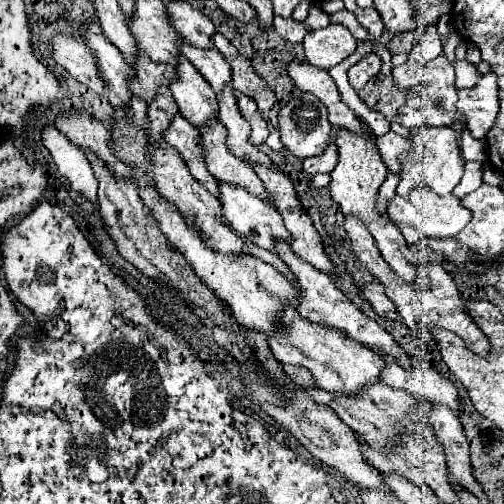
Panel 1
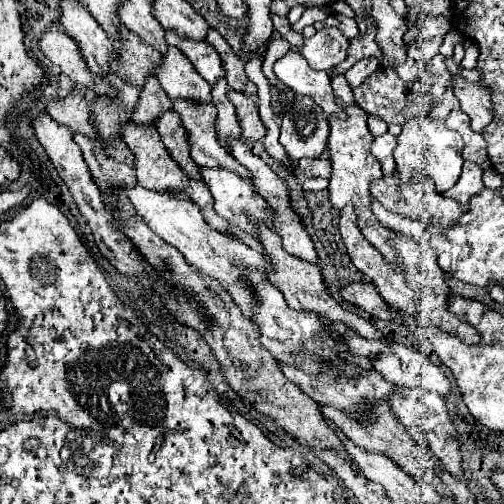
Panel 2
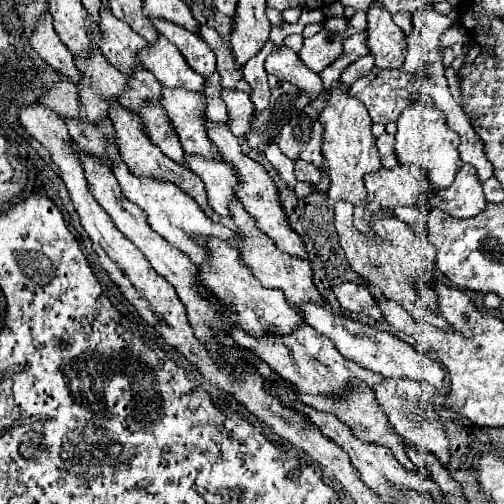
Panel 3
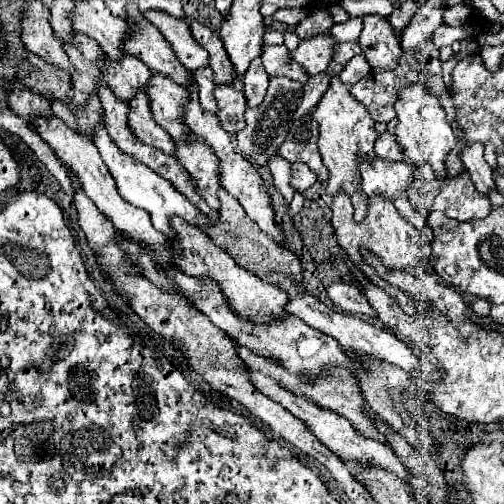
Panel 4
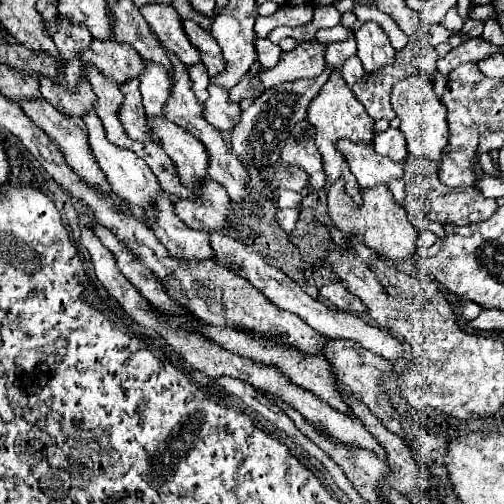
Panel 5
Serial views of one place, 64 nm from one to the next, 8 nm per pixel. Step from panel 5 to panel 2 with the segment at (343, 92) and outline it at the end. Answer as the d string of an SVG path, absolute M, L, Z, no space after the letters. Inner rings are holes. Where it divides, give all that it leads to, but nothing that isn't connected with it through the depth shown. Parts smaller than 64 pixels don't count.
M336 96L336 104L346 112L346 118L344 120L338 116L328 118L330 136L328 136L326 148L328 148L328 158L332 162L332 176L330 176L330 184L328 184L330 202L336 208L344 208L346 204L352 204L354 212L358 216L360 232L366 236L368 242L372 242L376 248L380 248L380 252L384 254L386 260L390 260L394 264L396 262L396 250L388 244L388 228L384 228L370 210L370 204L372 204L370 182L376 178L382 178L384 174L382 174L380 162L370 152L370 144L372 144L374 136L368 130L368 114L356 104L346 106L338 96Z

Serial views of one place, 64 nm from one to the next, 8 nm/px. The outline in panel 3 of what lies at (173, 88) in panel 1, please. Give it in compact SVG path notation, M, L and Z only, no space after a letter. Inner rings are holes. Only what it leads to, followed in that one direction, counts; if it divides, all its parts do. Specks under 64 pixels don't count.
M160 34L158 40L138 52L138 60L168 88L186 88L194 92L202 92L204 88L204 78L198 72L192 72L184 56L180 56L180 50Z

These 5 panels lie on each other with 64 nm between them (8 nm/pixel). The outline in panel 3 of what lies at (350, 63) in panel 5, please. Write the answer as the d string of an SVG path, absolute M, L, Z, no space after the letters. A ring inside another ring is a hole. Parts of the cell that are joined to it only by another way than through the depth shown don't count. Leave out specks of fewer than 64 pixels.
M368 54L368 56L364 56L364 58L356 60L354 64L350 64L350 66L342 72L340 82L342 82L344 86L348 86L348 88L350 88L358 78L362 78L364 74L368 74L372 68L374 68L374 58Z

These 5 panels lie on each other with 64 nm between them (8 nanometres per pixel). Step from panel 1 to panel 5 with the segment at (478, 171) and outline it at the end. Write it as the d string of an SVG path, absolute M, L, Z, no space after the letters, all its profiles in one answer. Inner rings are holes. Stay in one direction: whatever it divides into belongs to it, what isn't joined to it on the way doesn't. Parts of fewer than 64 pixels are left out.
M406 156L404 158L404 180L406 180L406 196L404 196L404 210L412 224L420 226L424 220L438 222L442 226L446 224L474 224L474 222L484 222L496 212L496 200L484 198L482 192L476 186L470 188L446 188L438 178L436 178L437 164L425 158L416 156Z

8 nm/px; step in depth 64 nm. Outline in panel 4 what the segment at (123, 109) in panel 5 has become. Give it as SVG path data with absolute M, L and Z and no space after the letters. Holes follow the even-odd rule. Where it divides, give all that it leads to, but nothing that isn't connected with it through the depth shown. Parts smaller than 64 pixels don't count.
M136 92L136 96L128 102L128 126L140 142L162 150L164 154L174 154L174 142L168 132L152 120L146 92Z

